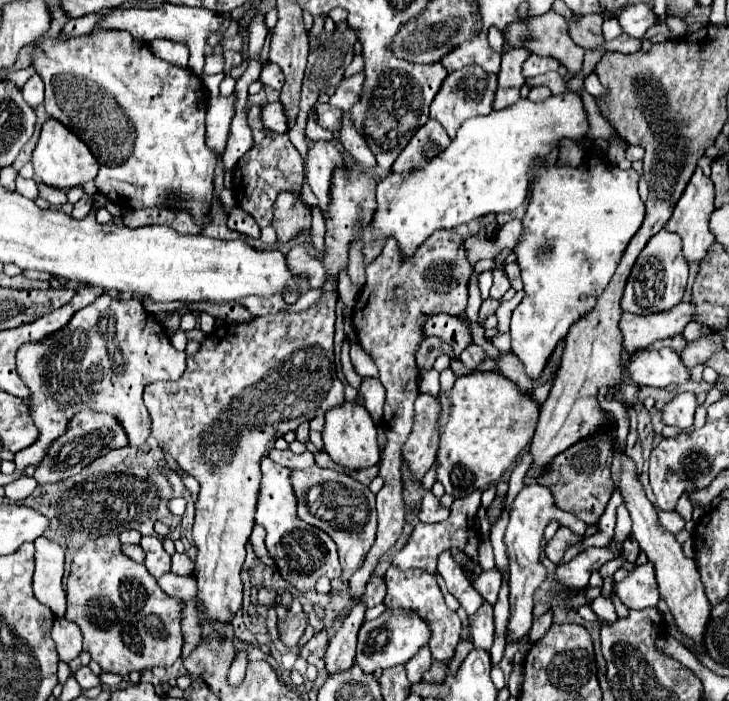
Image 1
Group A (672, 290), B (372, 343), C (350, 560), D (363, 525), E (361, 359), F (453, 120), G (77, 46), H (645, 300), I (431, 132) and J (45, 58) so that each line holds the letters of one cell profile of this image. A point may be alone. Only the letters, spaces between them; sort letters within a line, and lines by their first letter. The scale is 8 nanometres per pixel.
A H
B
C D
E
F
G J
I

